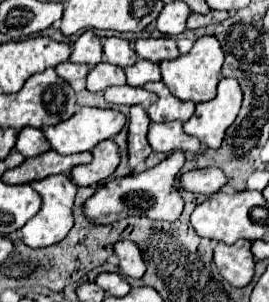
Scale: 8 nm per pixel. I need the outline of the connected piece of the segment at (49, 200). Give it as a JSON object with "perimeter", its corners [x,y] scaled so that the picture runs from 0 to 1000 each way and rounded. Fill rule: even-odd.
{"perimeter":[[[190,579],[182,593],[160,593],[160,606],[115,606],[115,619],[145,632],[145,646],[160,659],[160,685],[78,758],[78,791],[93,811],[108,811],[123,825],[182,818],[182,811],[242,791],[257,758],[271,752],[271,659],[279,659],[286,619],[264,606],[264,593],[249,579]]]}

